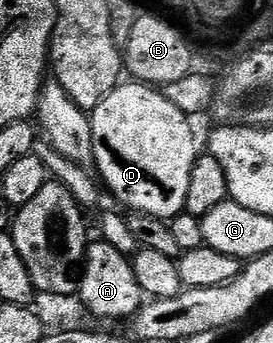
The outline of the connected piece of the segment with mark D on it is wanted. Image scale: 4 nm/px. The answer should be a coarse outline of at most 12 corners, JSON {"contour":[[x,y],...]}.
{"contour":[[120,83],[90,110],[93,159],[124,210],[185,210],[197,156],[166,92]]}

